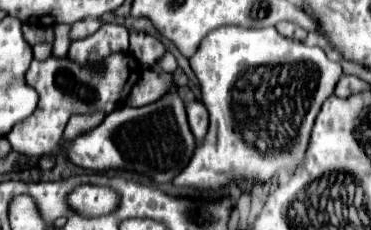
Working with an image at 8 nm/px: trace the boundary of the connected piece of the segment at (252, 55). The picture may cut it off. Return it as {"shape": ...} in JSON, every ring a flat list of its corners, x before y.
{"shape":[[219,27,203,39,199,51,189,59,189,63,201,83,201,95,205,97,205,107,209,111,209,131,203,141,197,141,191,161,175,177,173,183,195,185,203,189,225,185,229,179,235,177,251,175,265,181,281,169,293,171,303,161,309,133,323,101,333,93,339,77,343,75,341,65,333,63,327,57,325,49,317,45,311,47,291,37,283,37,275,27]]}

